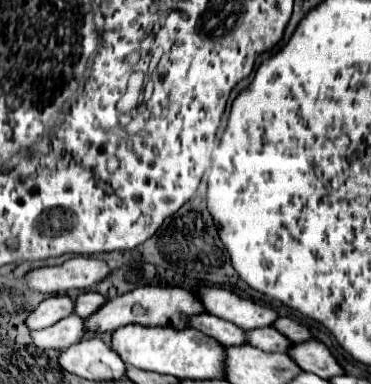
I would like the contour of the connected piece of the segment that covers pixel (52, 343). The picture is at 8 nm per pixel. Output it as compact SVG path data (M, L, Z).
M79 315L65 317L63 321L57 321L55 325L31 331L31 345L39 351L43 349L63 349L73 345L83 337L83 319Z

